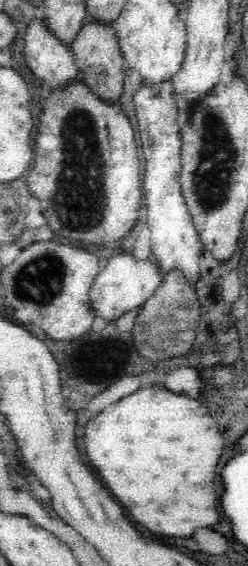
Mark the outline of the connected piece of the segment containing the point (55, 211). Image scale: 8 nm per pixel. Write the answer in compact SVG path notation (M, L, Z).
M36 16L28 22L28 27L24 36L24 54L28 69L34 73L44 88L47 90L47 95L42 100L42 110L40 114L40 126L38 134L35 138L35 148L33 154L35 155L34 166L28 171L28 186L30 190L34 192L34 196L40 200L42 204L42 214L45 215L47 224L56 234L71 238L72 242L78 240L78 242L86 242L86 244L98 244L98 246L105 246L114 244L114 242L120 242L120 239L125 234L128 234L130 228L133 228L136 222L136 214L138 214L138 206L143 201L143 186L142 175L140 174L140 160L138 159L138 152L136 148L136 138L134 137L134 129L130 125L130 119L124 114L120 107L120 103L104 102L100 96L96 95L94 91L90 91L88 86L82 82L82 78L79 76L78 63L74 61L74 52L71 44L62 43L62 39L58 39L58 35L54 35L53 31L50 31L50 27L46 27L45 20L42 16Z

